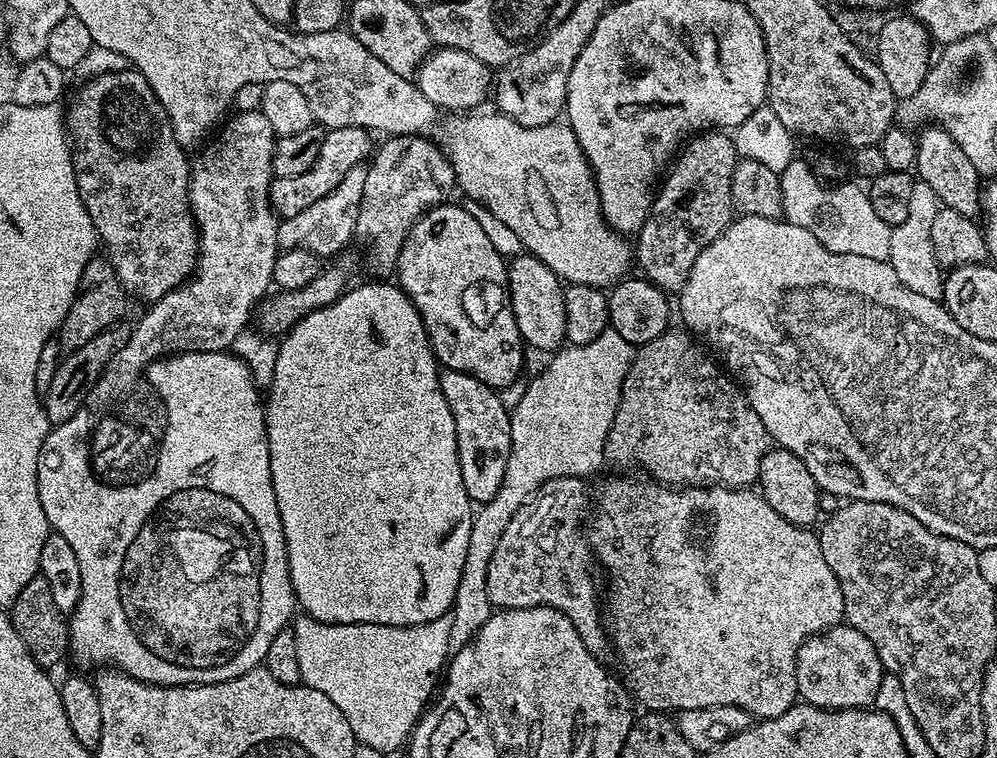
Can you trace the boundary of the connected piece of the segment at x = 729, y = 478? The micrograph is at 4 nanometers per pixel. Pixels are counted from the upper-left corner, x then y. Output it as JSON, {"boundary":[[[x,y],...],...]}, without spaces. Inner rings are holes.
{"boundary":[[[669,330],[663,332],[661,336],[654,338],[654,342],[639,345],[638,351],[632,357],[632,365],[628,367],[628,373],[624,376],[624,381],[622,382],[618,410],[614,414],[614,422],[610,426],[610,434],[604,447],[604,455],[609,461],[617,460],[620,464],[641,464],[648,471],[645,473],[651,479],[669,486],[748,488],[755,485],[760,479],[762,458],[770,450],[766,426],[762,426],[762,418],[758,418],[758,414],[754,414],[754,406],[750,406],[748,396],[744,393],[743,387],[687,331],[679,331]]]}

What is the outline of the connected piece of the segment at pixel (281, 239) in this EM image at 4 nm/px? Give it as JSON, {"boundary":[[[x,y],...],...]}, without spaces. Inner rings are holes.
{"boundary":[[[367,167],[350,170],[326,198],[318,198],[306,206],[306,210],[294,214],[294,218],[283,218],[278,223],[278,242],[281,249],[305,248],[321,258],[331,258],[347,249],[353,243],[358,222],[358,210],[362,202],[362,186],[366,182]]]}

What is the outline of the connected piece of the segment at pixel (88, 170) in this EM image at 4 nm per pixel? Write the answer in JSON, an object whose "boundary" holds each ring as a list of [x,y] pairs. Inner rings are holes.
{"boundary":[[[135,68],[93,76],[81,84],[68,108],[66,104],[78,194],[82,194],[86,214],[94,222],[99,243],[108,251],[106,259],[114,266],[124,291],[135,299],[158,301],[191,277],[200,255],[200,237],[188,206],[189,157],[184,157],[185,149],[174,138],[172,124],[150,90],[150,82]]]}

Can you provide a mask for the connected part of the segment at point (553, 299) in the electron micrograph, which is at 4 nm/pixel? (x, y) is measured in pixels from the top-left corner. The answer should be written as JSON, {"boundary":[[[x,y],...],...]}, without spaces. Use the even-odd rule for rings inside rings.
{"boundary":[[[519,254],[507,261],[508,297],[514,310],[514,322],[518,322],[520,336],[529,349],[552,354],[565,343],[566,302],[565,285],[538,257],[531,254]]]}

